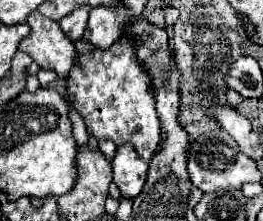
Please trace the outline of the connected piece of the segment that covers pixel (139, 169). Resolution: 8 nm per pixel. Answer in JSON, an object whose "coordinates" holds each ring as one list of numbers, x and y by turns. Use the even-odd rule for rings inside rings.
{"coordinates":[[124,145,118,147,116,157,112,161,114,169,114,183,120,187,120,199,134,199,146,181,148,165,136,155,134,147]]}

